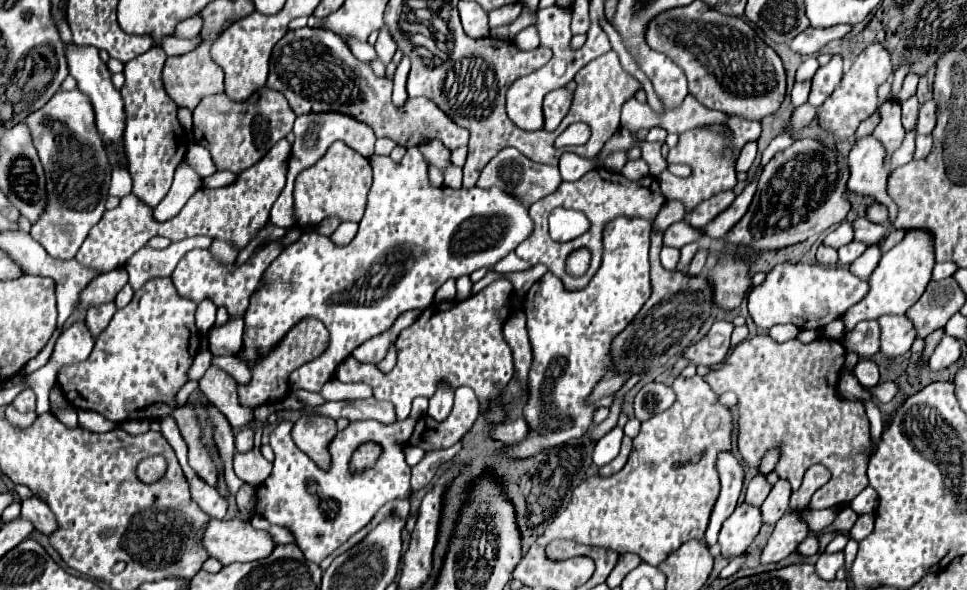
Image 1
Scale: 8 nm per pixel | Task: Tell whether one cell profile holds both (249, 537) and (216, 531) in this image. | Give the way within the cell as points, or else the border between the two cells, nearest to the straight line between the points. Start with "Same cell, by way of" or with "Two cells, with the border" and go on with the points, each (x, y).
Same cell, by way of (233, 536)

